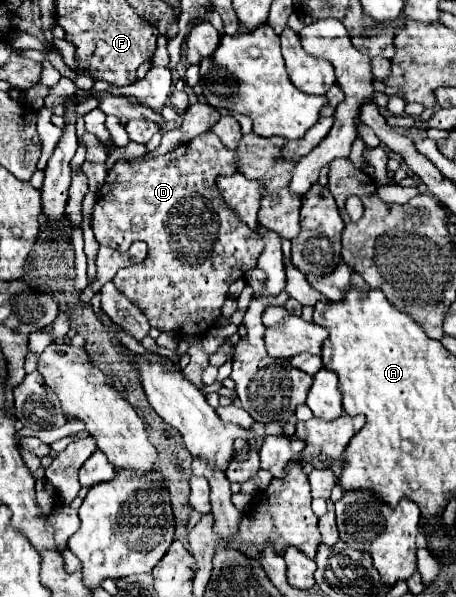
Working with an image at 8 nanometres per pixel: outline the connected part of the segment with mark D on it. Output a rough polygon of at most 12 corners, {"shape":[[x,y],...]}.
{"shape":[[212,131],[120,159],[94,237],[148,245],[114,285],[152,327],[218,323],[260,237],[224,205]]}

